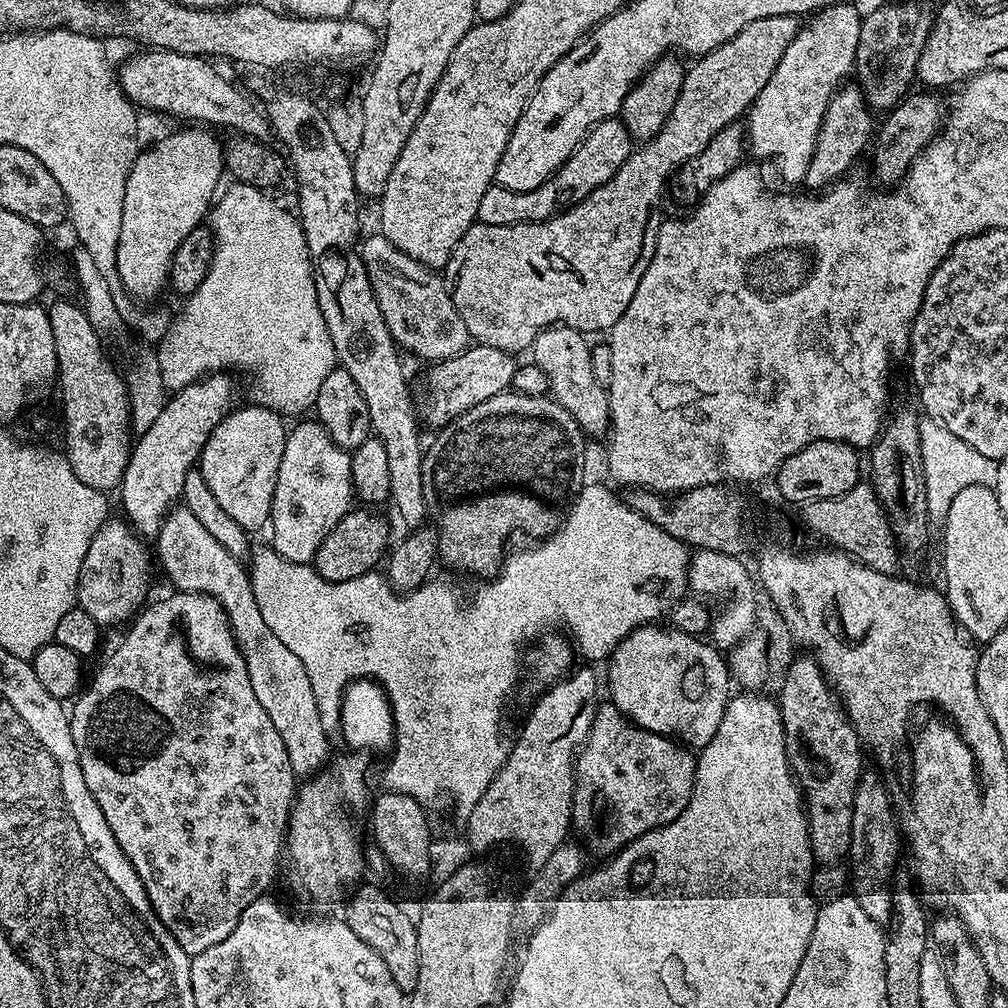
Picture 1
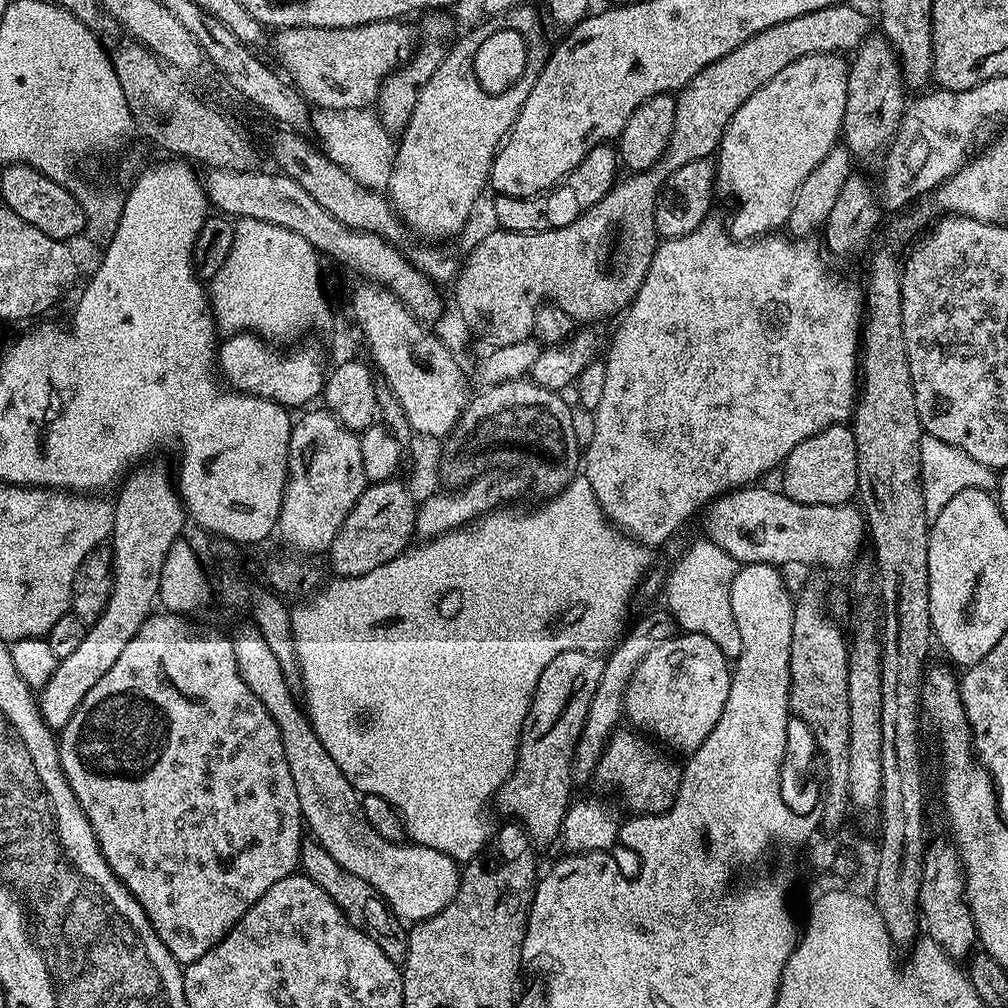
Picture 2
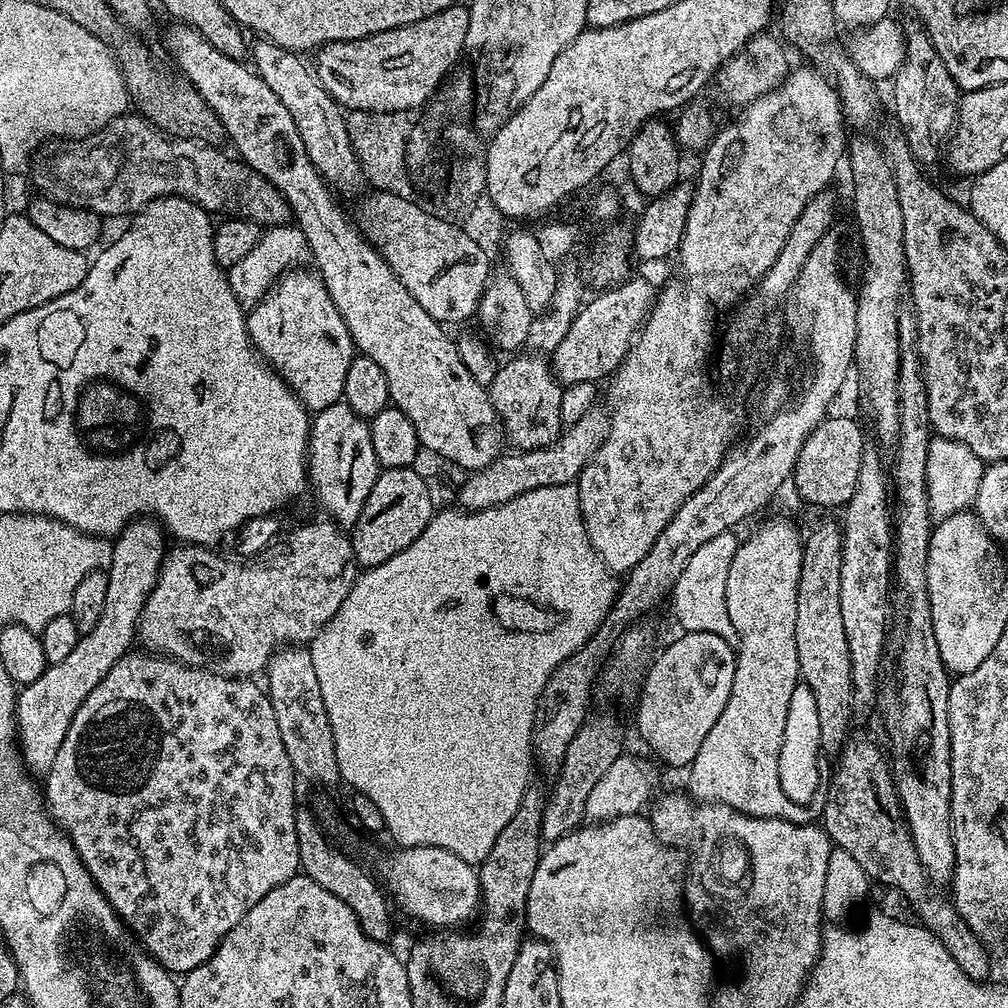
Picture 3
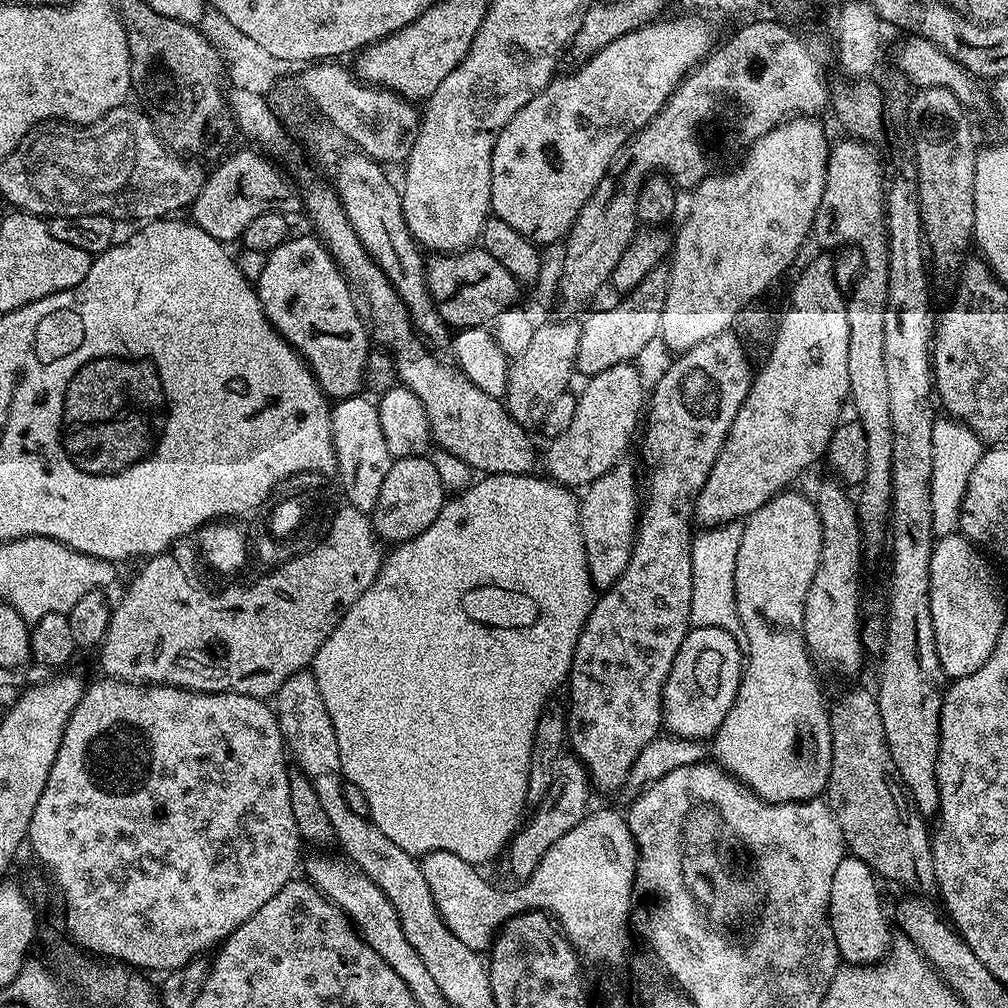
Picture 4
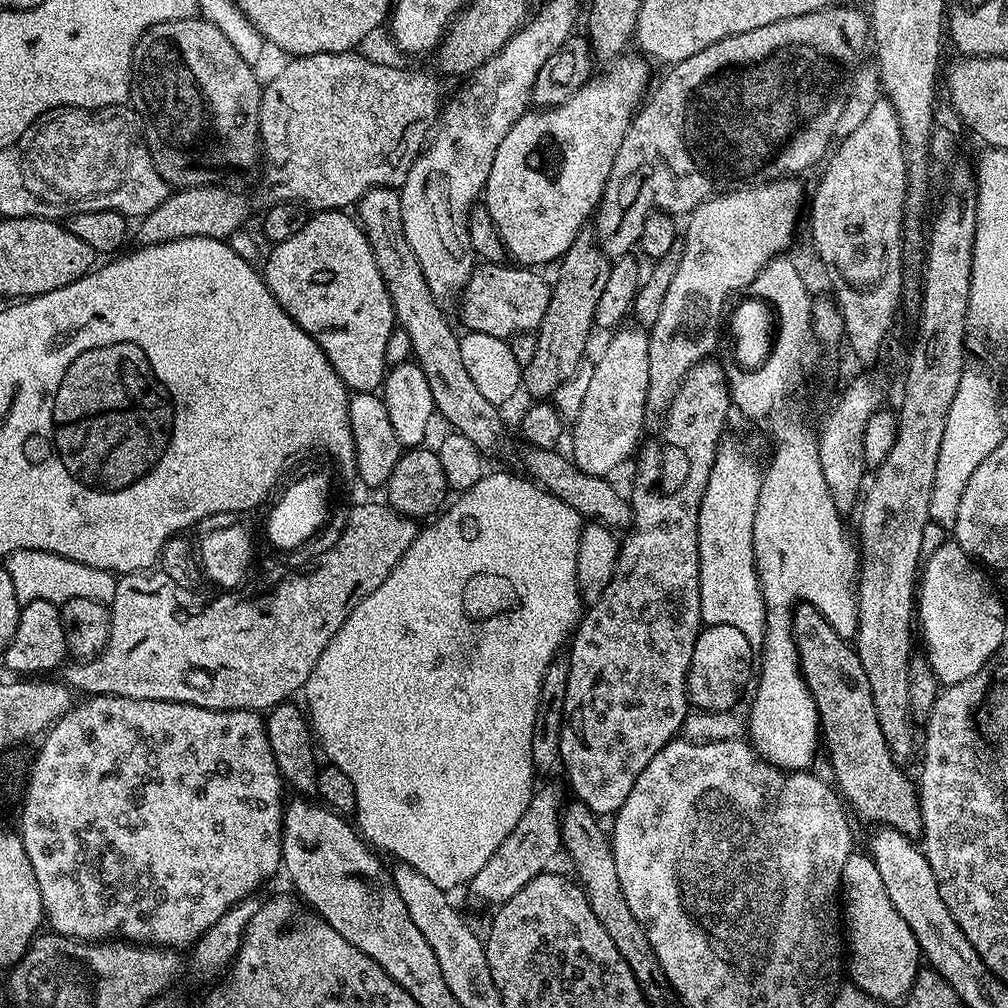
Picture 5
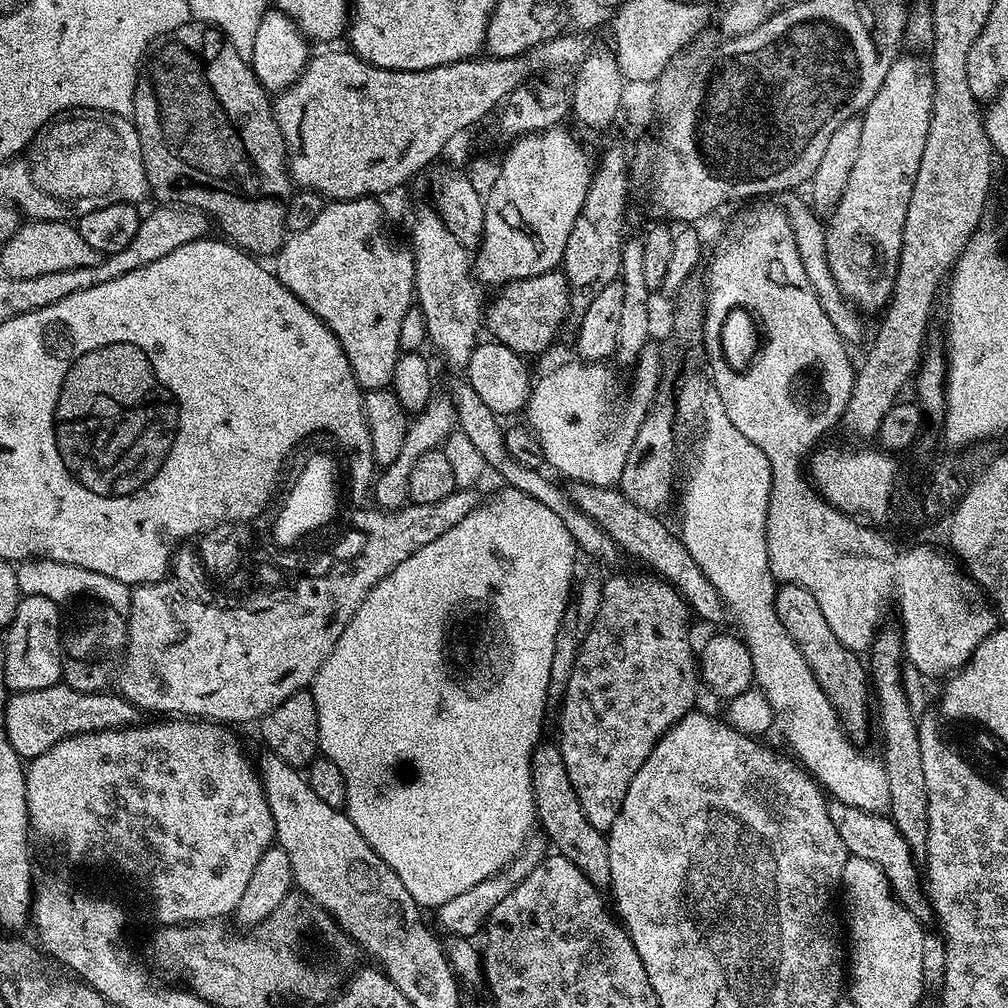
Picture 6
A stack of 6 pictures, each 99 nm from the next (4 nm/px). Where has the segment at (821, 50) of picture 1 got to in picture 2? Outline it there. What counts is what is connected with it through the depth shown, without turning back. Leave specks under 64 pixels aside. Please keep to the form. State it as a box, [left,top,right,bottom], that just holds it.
[714,52,849,242]

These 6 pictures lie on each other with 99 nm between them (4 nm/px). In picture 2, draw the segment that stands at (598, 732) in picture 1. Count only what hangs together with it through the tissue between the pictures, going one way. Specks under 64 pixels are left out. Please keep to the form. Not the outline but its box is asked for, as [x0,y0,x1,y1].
[598,730,681,814]

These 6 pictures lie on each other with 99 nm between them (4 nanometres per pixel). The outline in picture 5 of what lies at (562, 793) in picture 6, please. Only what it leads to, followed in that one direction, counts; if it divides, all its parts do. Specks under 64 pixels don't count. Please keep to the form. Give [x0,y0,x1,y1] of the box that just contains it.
[560,799,674,1002]

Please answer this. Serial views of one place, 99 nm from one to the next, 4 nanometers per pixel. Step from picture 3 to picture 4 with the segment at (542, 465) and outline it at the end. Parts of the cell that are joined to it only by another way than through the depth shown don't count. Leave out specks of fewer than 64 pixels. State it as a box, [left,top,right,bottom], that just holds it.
[545,362,646,488]

